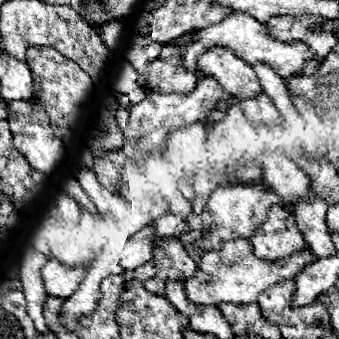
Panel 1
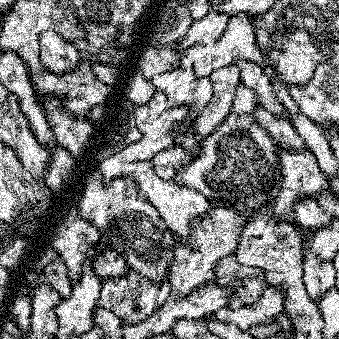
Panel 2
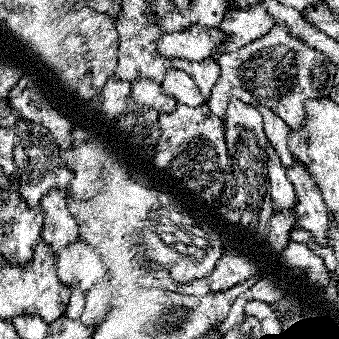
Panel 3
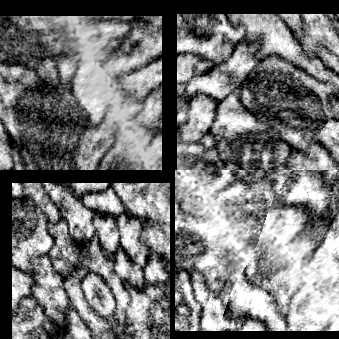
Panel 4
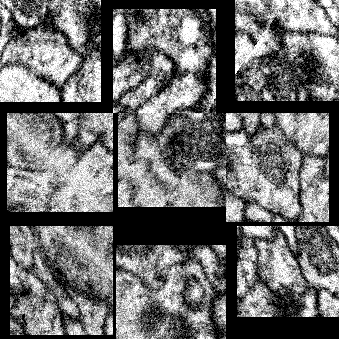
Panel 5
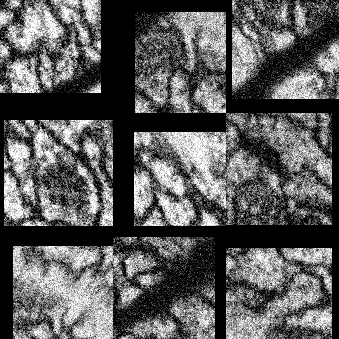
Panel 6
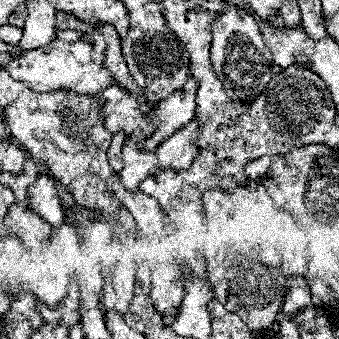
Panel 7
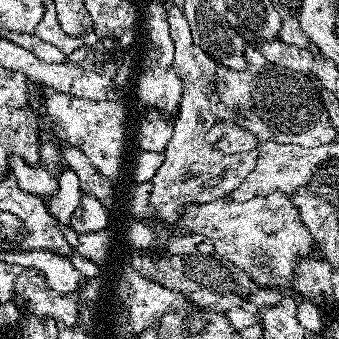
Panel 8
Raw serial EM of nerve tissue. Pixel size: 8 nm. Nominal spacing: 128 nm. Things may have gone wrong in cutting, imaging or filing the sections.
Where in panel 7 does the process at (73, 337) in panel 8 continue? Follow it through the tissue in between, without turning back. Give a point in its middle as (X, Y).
(69, 315)

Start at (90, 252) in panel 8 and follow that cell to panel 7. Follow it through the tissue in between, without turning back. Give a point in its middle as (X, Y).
(22, 223)

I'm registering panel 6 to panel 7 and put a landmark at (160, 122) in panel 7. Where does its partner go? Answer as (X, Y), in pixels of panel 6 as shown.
(76, 271)

